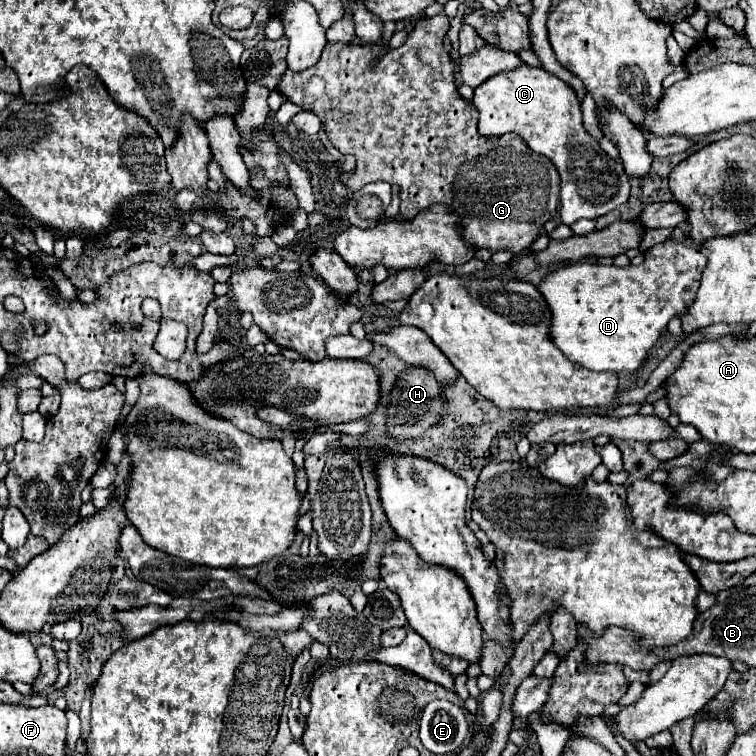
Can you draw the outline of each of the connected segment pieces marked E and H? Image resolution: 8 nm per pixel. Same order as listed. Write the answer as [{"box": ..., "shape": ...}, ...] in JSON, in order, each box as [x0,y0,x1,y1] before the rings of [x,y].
[{"box":[421,700,469,754],"shape":[[[433,700],[421,712],[421,744],[433,754],[451,754],[463,746],[469,724],[463,710],[449,700]]]},{"box":[387,368,443,438],"shape":[[[407,368],[395,390],[391,392],[391,402],[387,406],[387,416],[389,416],[389,434],[393,438],[419,438],[419,434],[423,434],[423,430],[427,430],[427,426],[435,424],[439,420],[439,414],[443,410],[443,402],[441,402],[441,386],[435,380],[435,376],[429,370],[423,368]]]}]

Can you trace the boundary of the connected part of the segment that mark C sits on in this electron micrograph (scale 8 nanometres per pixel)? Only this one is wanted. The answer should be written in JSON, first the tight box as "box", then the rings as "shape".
{"box":[471,64,629,226],"shape":[[[521,64],[513,70],[503,70],[499,74],[491,76],[491,78],[487,78],[483,84],[479,84],[475,88],[475,96],[473,96],[471,104],[479,112],[479,118],[477,118],[479,134],[501,136],[501,134],[507,134],[507,132],[515,132],[527,142],[527,146],[531,150],[547,156],[557,166],[557,170],[561,174],[561,208],[559,208],[559,214],[561,214],[563,224],[571,226],[573,222],[577,222],[581,218],[595,220],[595,218],[615,210],[619,204],[627,202],[627,198],[629,198],[629,178],[625,174],[623,164],[619,160],[609,158],[607,152],[601,150],[599,142],[585,132],[583,120],[581,120],[581,106],[579,106],[575,92],[563,80],[559,80],[555,74],[551,74],[543,68],[527,66],[527,64]]]}

